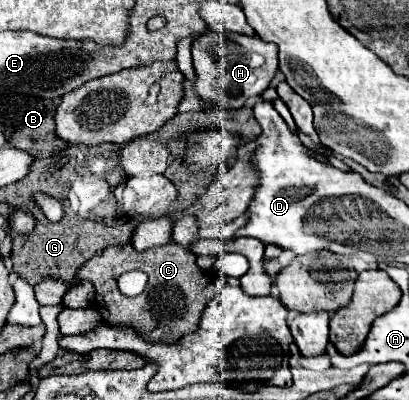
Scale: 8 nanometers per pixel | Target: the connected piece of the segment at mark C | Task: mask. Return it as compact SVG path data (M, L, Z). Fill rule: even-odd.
M130 243L108 247L102 255L92 257L88 263L80 267L78 279L88 279L94 283L96 287L94 307L100 311L102 319L108 325L124 323L124 327L132 327L148 343L166 343L166 345L174 345L184 335L198 329L198 319L202 317L206 303L224 287L222 277L208 279L208 275L196 265L196 257L182 251L182 247L178 247L176 243L152 247L150 251L142 251L142 253L138 253ZM132 269L144 271L148 275L148 285L144 293L140 293L138 297L124 297L118 291L116 281L122 273ZM118 317L122 317L122 321Z

